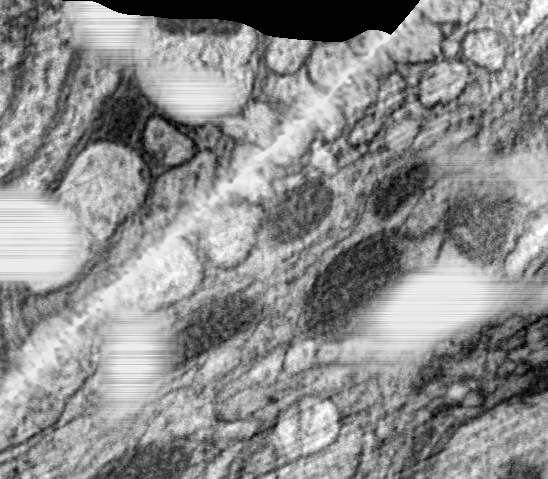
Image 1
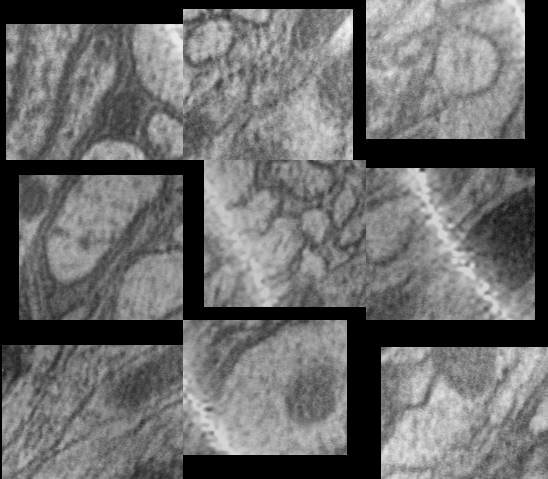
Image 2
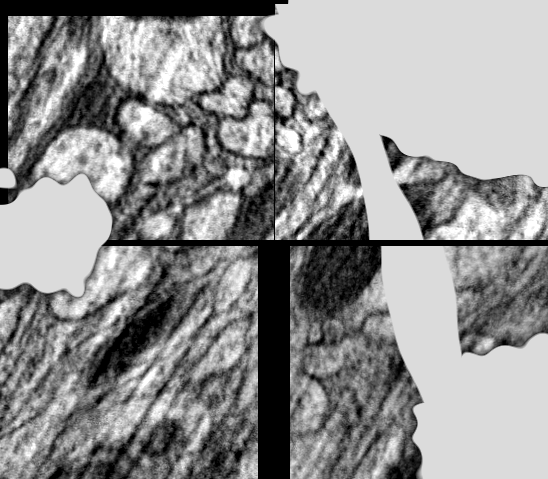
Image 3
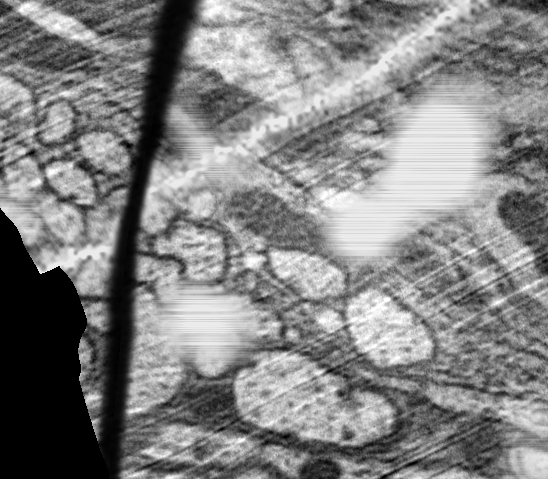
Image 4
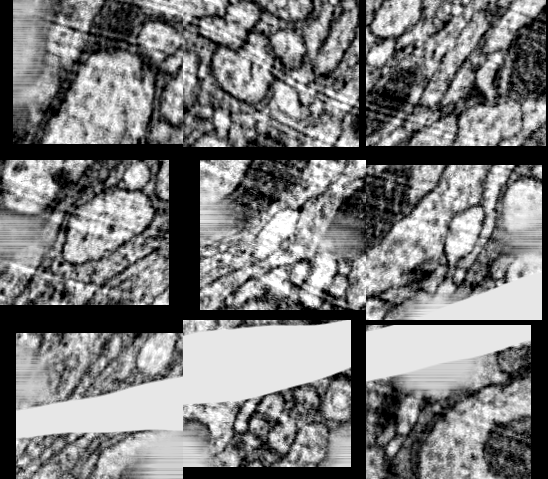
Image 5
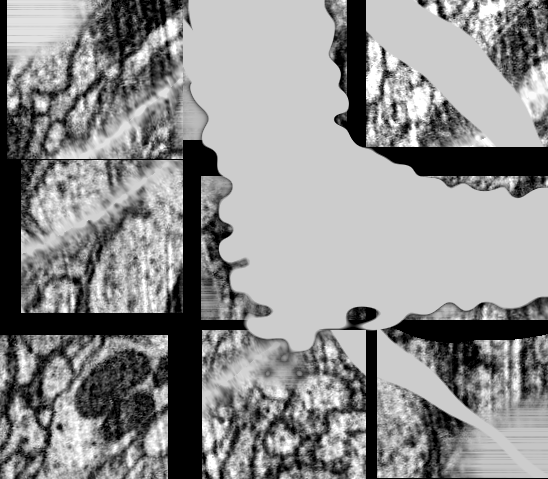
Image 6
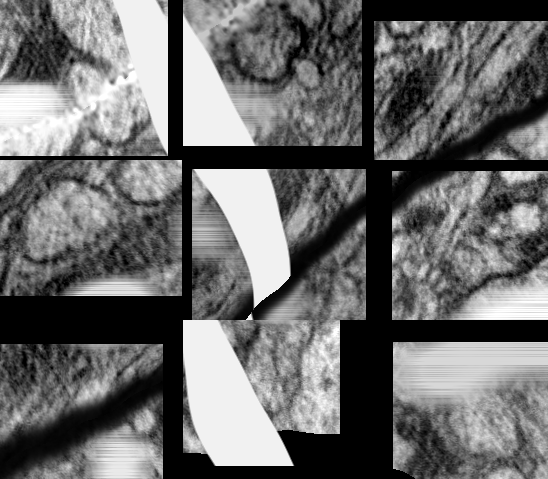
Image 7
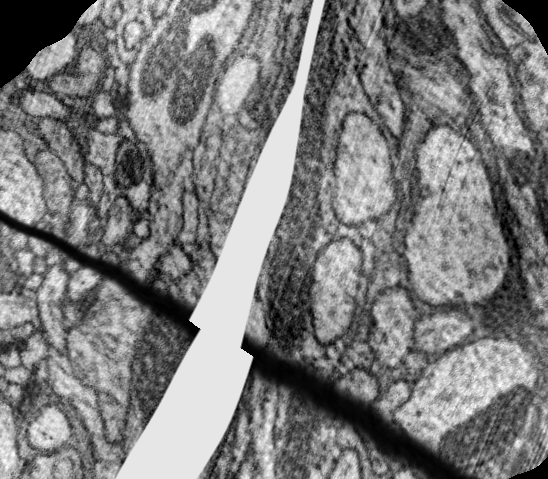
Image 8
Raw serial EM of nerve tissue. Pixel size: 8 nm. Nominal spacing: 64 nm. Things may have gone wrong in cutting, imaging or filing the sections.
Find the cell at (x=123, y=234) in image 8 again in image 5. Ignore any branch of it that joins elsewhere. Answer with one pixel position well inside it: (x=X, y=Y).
(x=272, y=405)

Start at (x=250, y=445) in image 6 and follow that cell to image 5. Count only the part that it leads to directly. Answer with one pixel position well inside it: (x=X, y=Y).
(x=346, y=15)

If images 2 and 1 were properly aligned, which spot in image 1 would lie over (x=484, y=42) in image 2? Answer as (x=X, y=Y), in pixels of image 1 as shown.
(x=327, y=403)

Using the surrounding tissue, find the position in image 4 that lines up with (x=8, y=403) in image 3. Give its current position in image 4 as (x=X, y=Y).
(x=534, y=370)

